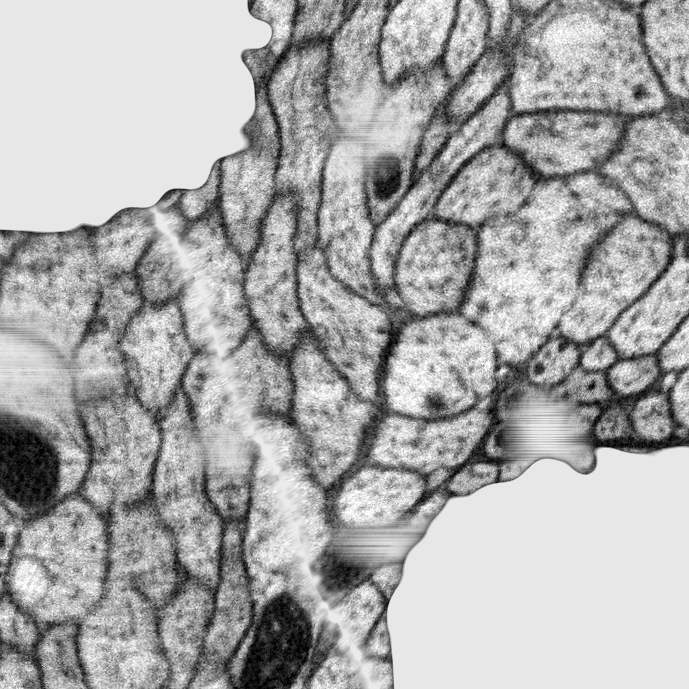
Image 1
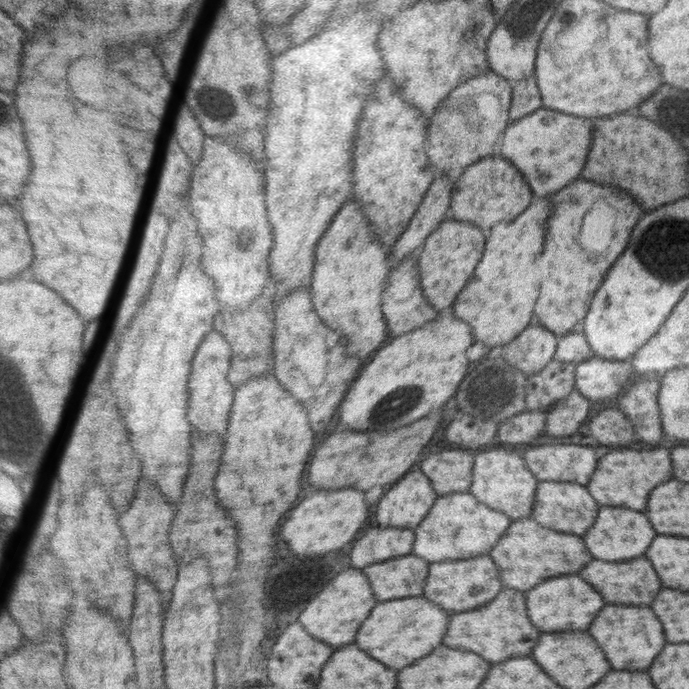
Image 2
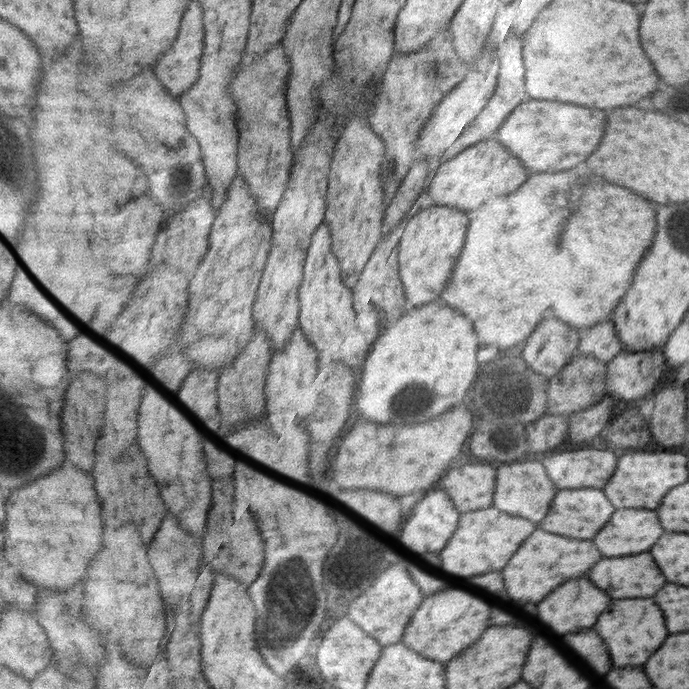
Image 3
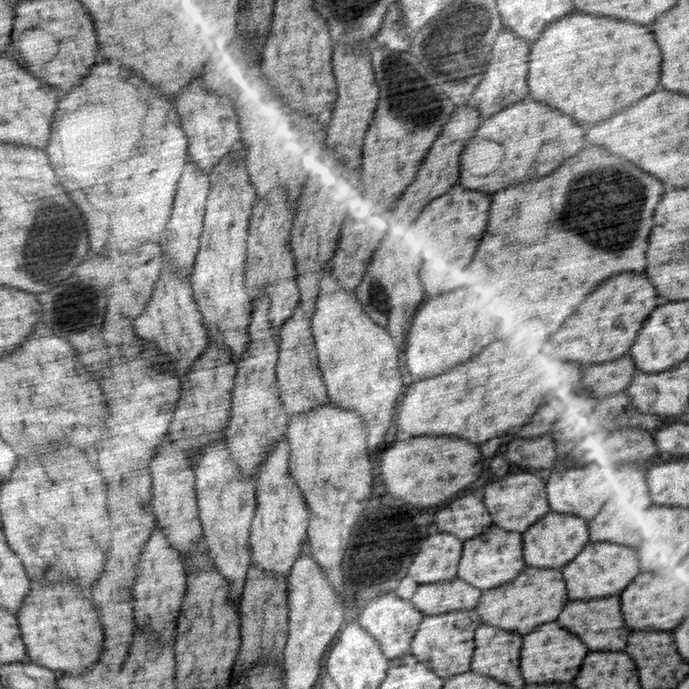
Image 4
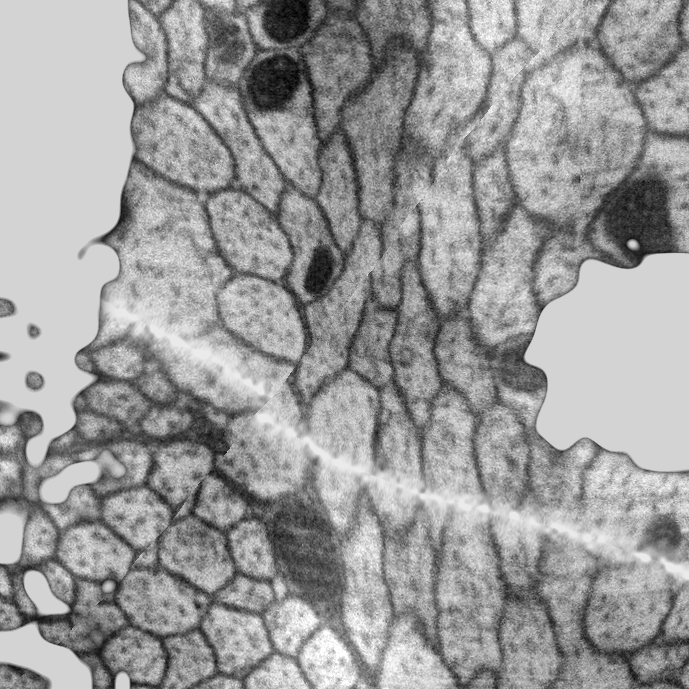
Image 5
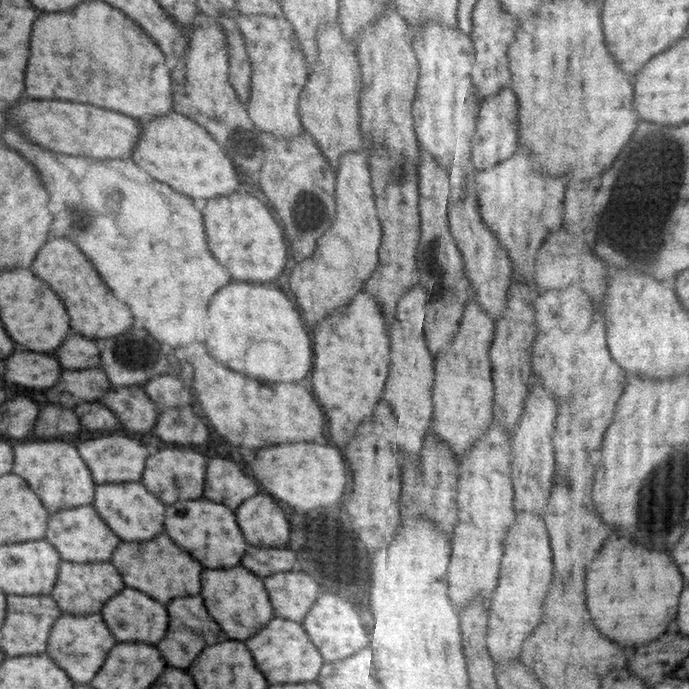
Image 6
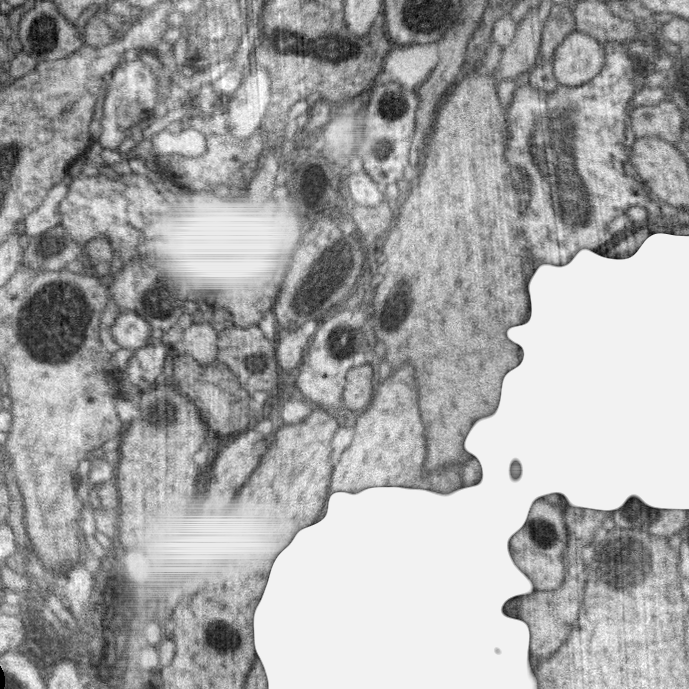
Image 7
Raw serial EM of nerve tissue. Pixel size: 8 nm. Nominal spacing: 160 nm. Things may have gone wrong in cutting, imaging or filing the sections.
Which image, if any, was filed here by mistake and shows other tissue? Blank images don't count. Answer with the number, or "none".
7

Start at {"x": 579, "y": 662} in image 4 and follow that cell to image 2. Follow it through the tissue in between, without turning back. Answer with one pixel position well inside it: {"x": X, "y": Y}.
{"x": 567, "y": 604}

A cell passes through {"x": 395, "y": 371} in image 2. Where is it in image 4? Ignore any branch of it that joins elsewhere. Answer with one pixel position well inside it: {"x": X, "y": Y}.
{"x": 455, "y": 328}

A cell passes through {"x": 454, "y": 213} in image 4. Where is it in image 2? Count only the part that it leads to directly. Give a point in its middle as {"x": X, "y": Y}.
{"x": 451, "y": 256}

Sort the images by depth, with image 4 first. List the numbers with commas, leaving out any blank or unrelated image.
4, 5, 6, 1, 3, 2

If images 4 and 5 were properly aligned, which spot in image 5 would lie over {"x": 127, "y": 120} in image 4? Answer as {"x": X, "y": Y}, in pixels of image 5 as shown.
{"x": 568, "y": 122}

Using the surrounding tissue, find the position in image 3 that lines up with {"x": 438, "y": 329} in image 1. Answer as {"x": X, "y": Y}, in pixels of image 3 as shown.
{"x": 421, "y": 311}

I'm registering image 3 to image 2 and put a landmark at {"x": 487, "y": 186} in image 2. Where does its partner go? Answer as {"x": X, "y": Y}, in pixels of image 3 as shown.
{"x": 468, "y": 175}

